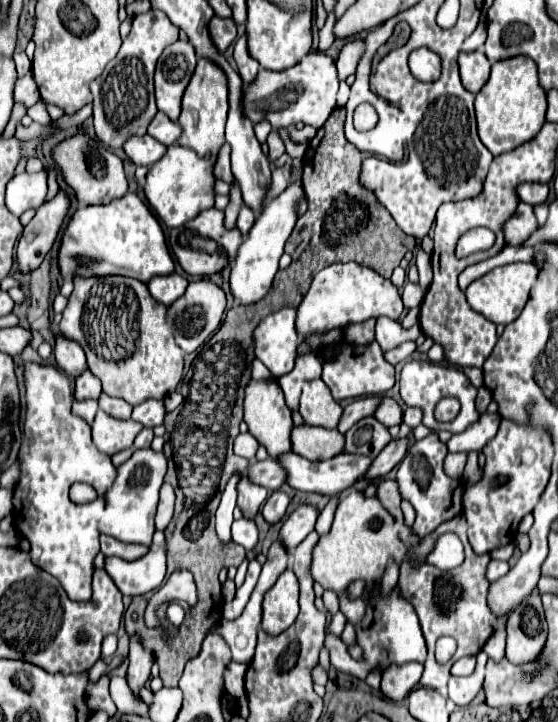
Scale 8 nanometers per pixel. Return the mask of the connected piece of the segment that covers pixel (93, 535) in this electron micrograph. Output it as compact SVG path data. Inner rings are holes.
M25 364L27 418L23 444L19 450L21 480L13 494L13 518L17 530L31 542L31 560L41 570L55 576L73 602L91 596L93 558L99 552L99 518L103 516L103 494L115 480L111 458L91 442L91 428L71 414L69 378L53 368ZM73 482L87 482L99 494L91 504L75 504L69 498Z

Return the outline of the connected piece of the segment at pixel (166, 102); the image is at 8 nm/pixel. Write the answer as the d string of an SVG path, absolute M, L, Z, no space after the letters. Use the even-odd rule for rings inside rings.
M177 40L167 46L157 62L155 70L155 98L157 108L165 112L173 122L179 122L181 96L193 76L197 58L189 40Z

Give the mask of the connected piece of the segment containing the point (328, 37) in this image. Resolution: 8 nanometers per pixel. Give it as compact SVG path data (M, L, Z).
M329 14L325 26L319 30L319 50L321 52L325 52L327 48L331 48L333 40L335 40L333 38L333 26L335 26L335 18L333 18L333 14Z

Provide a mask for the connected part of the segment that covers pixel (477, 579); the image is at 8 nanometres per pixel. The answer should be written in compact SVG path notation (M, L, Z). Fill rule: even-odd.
M457 516L451 522L441 524L433 534L425 536L421 546L419 546L419 554L423 554L423 556L429 554L435 548L437 538L441 534L445 534L445 532L457 534L459 540L465 546L465 562L461 566L457 566L457 568L453 568L449 572L441 572L437 566L429 566L429 564L423 564L419 570L403 564L401 566L401 576L399 576L399 590L403 588L405 600L409 600L413 604L413 608L415 608L415 612L419 616L419 622L421 622L423 636L427 640L427 648L429 648L427 660L425 660L425 672L421 676L421 686L423 688L433 688L433 690L447 688L451 664L455 660L467 656L467 654L479 654L483 650L487 638L499 628L499 624L505 626L505 620L507 620L507 616L493 616L493 610L487 604L487 592L489 592L491 582L487 580L485 570L487 570L487 566L491 562L491 556L473 552L469 540L467 540L467 534L465 534L465 518L463 516ZM441 636L451 636L451 638L457 640L457 652L451 658L451 662L447 662L447 664L437 664L435 662L435 642Z

